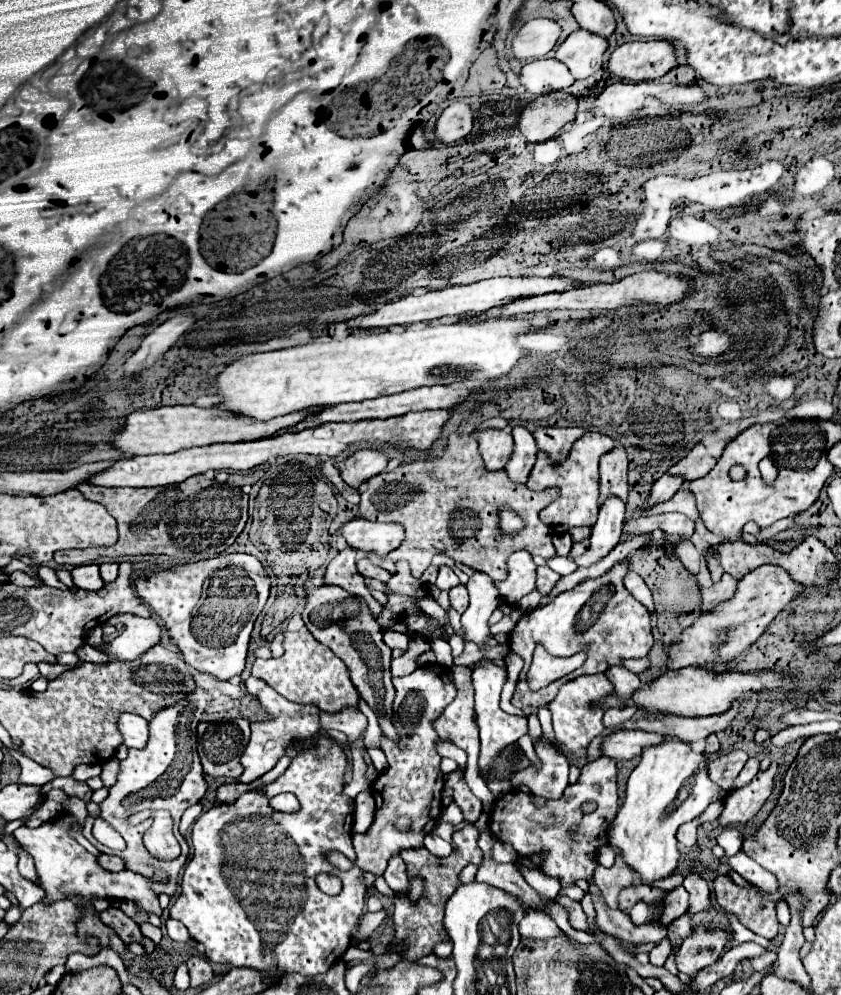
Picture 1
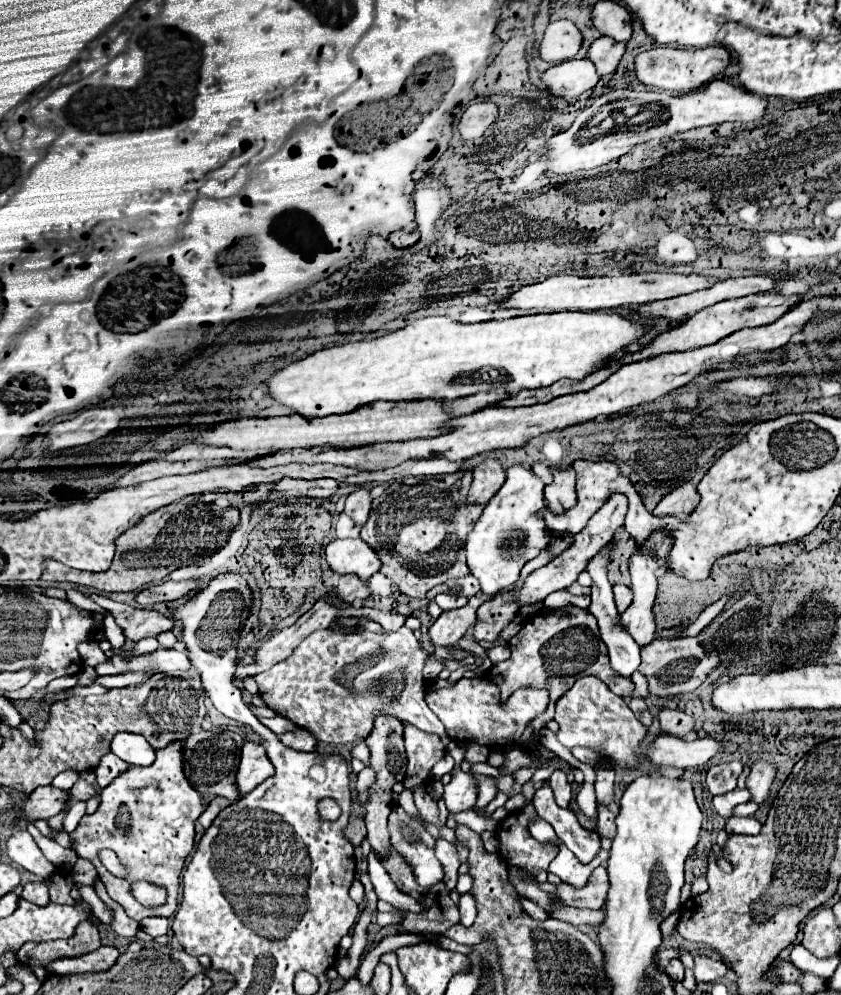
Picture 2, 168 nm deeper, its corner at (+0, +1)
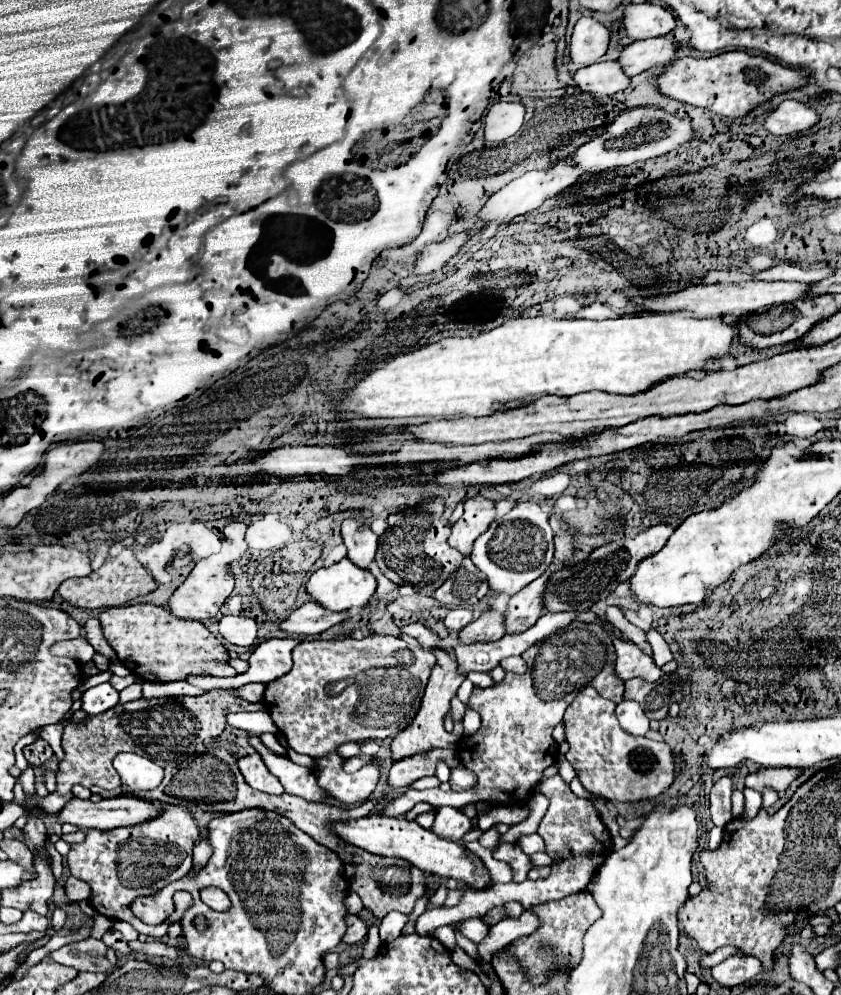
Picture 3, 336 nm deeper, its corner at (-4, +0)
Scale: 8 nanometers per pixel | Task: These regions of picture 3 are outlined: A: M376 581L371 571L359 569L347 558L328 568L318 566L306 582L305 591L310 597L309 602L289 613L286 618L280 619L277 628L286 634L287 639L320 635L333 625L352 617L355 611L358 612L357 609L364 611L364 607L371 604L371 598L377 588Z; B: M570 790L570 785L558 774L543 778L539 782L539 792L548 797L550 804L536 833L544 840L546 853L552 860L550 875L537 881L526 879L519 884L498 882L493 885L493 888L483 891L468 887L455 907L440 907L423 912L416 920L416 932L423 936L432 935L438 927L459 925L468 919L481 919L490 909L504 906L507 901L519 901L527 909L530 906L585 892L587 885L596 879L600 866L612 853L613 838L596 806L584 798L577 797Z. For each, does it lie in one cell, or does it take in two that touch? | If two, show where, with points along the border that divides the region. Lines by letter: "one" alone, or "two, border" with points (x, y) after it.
A: two, border (309, 602), (317, 602), (323, 608), (333, 611), (350, 609), (354, 611)
B: one

